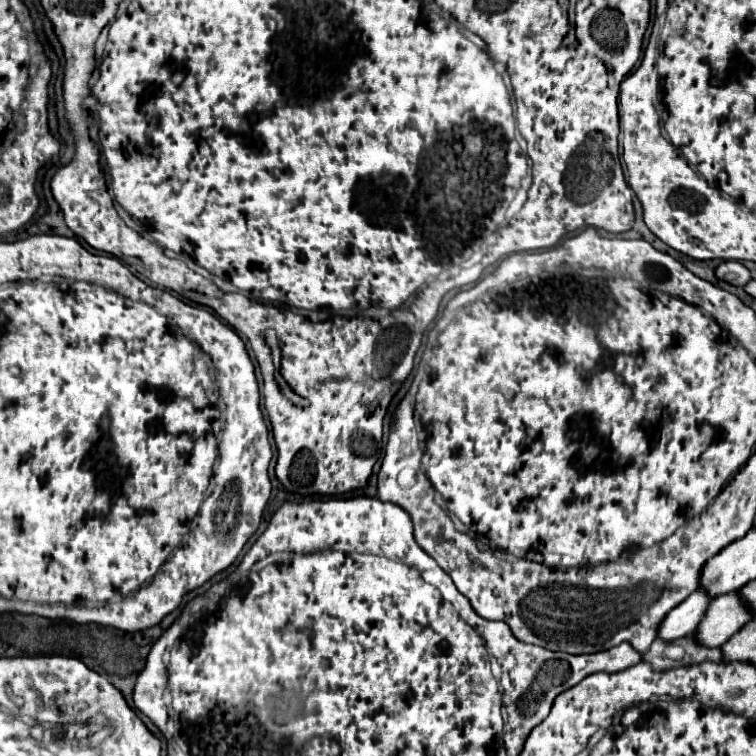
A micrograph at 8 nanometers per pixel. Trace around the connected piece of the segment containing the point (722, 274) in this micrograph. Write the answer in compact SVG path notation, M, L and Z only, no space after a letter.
M722 262L716 270L714 270L714 276L718 280L724 280L732 286L744 286L748 280L750 280L750 272L748 268L744 268L740 262Z

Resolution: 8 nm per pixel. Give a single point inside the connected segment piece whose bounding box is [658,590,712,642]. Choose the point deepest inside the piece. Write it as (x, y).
(683, 620)

